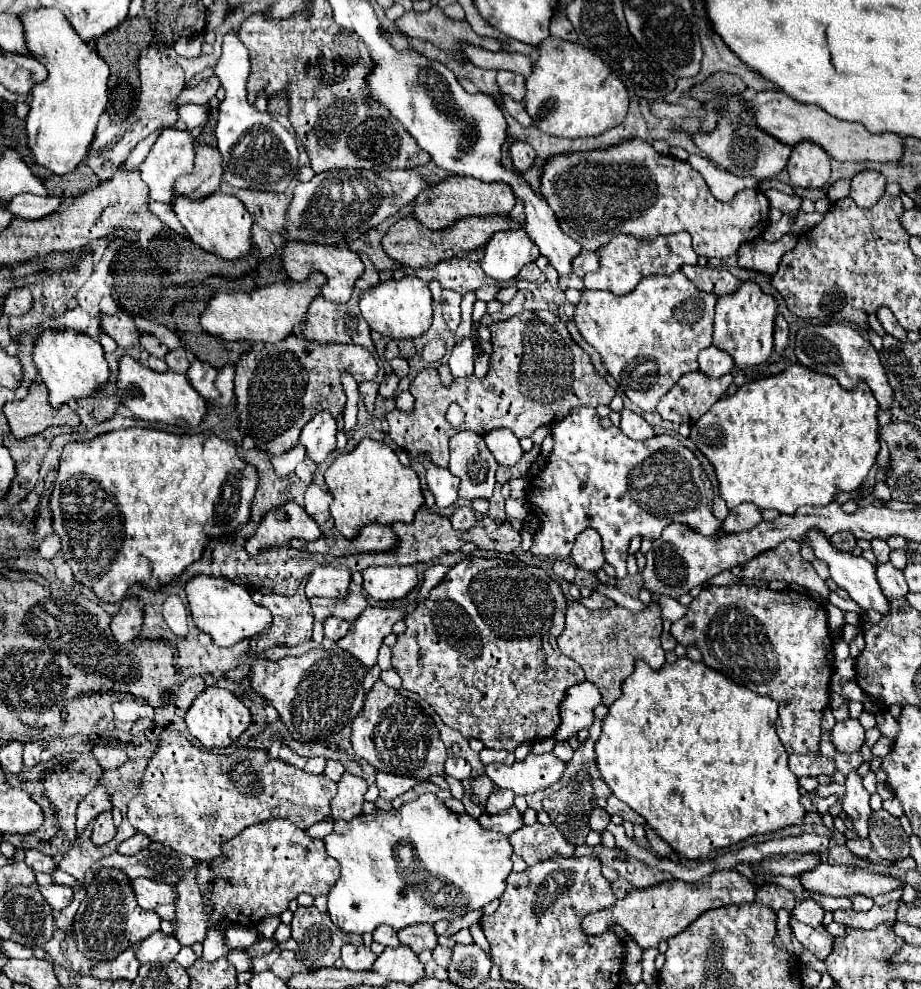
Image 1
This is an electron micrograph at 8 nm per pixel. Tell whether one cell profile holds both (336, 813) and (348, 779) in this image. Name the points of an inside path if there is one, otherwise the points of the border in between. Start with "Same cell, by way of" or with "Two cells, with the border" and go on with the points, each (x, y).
Same cell, by way of (342, 796)

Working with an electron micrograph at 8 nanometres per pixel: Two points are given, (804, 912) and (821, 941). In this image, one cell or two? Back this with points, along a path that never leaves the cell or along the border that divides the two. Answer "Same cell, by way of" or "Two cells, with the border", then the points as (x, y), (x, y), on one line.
Two cells, with the border (791, 915), (793, 915), (797, 920), (799, 920), (799, 922), (803, 922), (803, 924), (808, 924), (809, 926), (814, 927), (821, 925)

